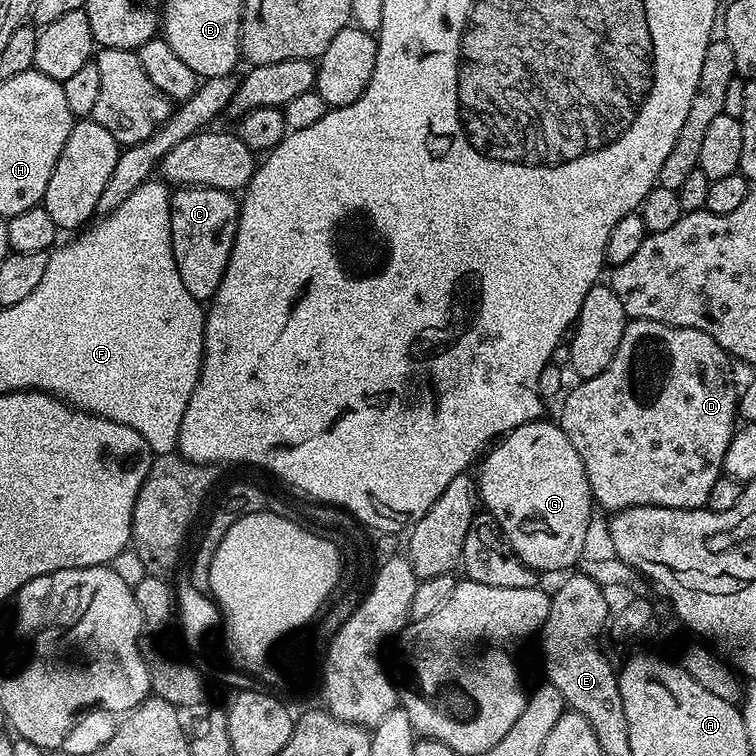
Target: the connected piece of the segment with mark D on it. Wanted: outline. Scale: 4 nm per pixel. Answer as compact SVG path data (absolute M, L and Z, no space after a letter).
M629 319L628 325L624 327L624 333L622 334L622 342L618 342L618 350L614 354L614 358L610 362L610 366L606 366L606 370L602 370L602 374L598 374L594 378L589 380L580 380L577 383L577 388L569 394L565 395L564 409L560 412L558 417L558 423L560 429L566 434L566 438L570 438L570 442L574 446L574 450L578 450L578 458L582 458L582 466L586 470L588 475L588 481L590 482L590 490L592 491L592 499L597 505L600 504L604 508L609 508L609 513L615 514L620 511L621 508L632 508L635 504L645 504L646 506L654 506L655 508L702 508L705 507L710 498L710 486L714 486L714 482L718 482L718 478L722 475L724 470L724 459L726 458L726 446L730 446L732 436L736 432L738 427L738 384L732 381L732 364L727 352L725 352L722 346L718 346L718 342L714 342L714 338L710 338L710 334L706 334L702 330L694 330L693 328L675 328L669 324L663 324L662 322L650 322L649 320L634 320Z

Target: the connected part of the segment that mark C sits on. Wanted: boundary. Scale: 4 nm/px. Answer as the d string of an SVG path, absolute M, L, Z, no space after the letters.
M180 186L171 193L170 202L170 238L172 253L178 275L182 278L182 286L194 294L201 302L211 301L222 282L222 274L226 274L226 262L230 262L230 250L234 246L234 238L238 230L240 217L240 200L231 192L223 192L217 188L203 186Z

